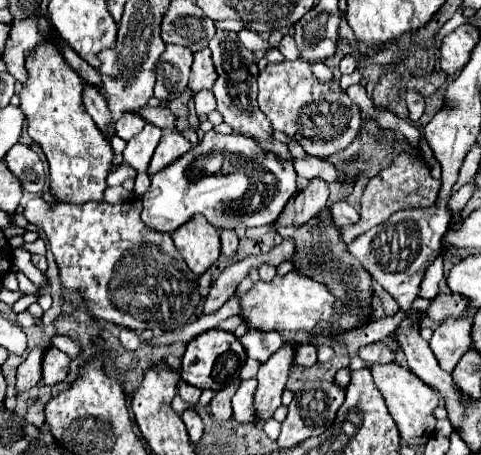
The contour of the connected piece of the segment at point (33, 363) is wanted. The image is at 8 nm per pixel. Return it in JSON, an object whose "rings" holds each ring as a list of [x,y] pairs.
{"rings":[[[42,344],[38,348],[34,348],[28,358],[18,366],[16,372],[16,392],[26,392],[32,386],[36,386],[40,382],[40,362],[42,362],[42,354],[50,344]]]}

